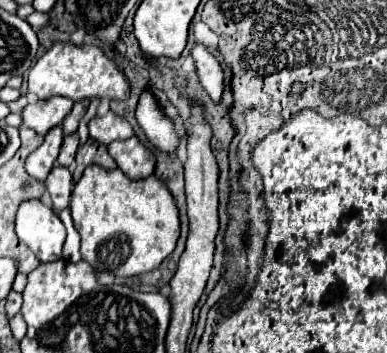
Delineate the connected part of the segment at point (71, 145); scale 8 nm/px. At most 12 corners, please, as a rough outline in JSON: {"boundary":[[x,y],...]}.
{"boundary":[[78,134],[64,136],[58,164],[70,166],[78,150]]}

